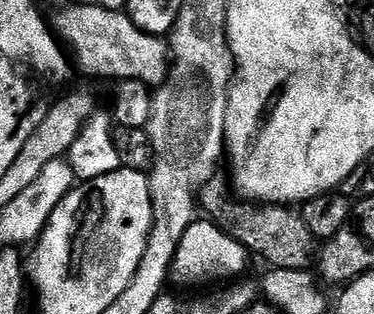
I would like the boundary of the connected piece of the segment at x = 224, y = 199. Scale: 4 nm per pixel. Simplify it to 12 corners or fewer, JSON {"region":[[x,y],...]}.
{"region":[[227,179],[200,206],[279,270],[305,270],[316,239],[297,209],[235,201]]}

